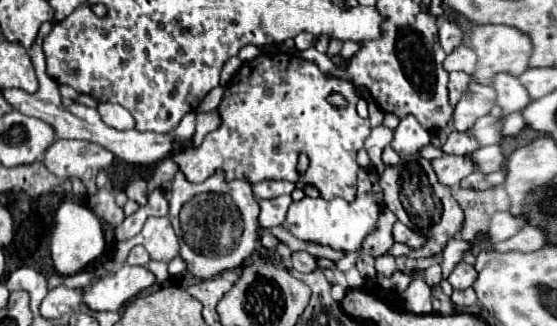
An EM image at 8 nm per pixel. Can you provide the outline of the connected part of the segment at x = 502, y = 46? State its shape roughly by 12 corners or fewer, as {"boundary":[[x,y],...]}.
{"boundary":[[470,23],[472,81],[528,69],[532,39],[516,27]]}

